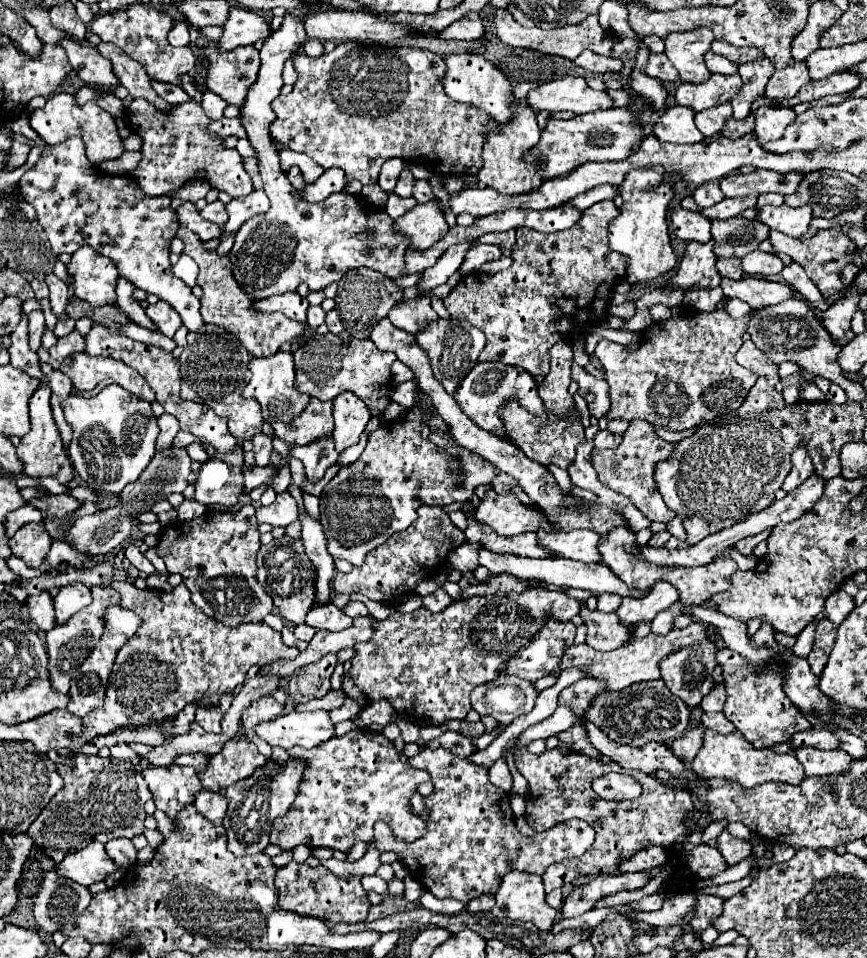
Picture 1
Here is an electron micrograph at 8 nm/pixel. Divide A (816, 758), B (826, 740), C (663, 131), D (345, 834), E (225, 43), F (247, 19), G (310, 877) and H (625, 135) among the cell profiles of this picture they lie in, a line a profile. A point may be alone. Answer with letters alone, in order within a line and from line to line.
A
B
C
D
E F
G
H

